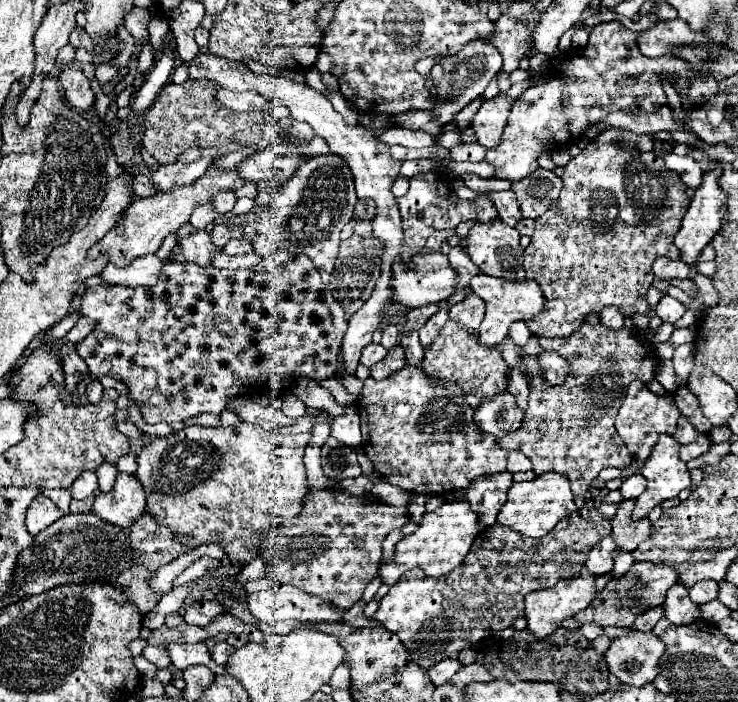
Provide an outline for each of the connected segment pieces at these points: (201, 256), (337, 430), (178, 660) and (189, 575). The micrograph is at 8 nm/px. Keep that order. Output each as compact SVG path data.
M193 230L189 236L181 238L177 246L179 246L179 250L187 262L195 262L199 266L207 266L209 264L207 260L211 256L221 254L221 250L215 250L211 246L209 234L205 230Z
M355 406L345 408L345 412L333 418L331 436L345 446L359 446L361 444L361 430L359 430L359 412Z
M197 642L197 644L169 644L167 646L169 654L171 654L171 664L179 670L185 670L189 666L195 666L195 664L203 664L207 668L211 668L215 674L223 674L225 668L215 664L211 660L211 654L209 654L209 648L205 642Z
M203 556L203 558L199 558L197 562L193 562L189 568L185 568L185 570L173 580L173 586L181 586L181 584L187 584L187 582L191 582L191 580L197 580L197 578L201 578L209 568L217 568L217 566L221 566L219 560L213 560L213 558L209 558L209 556Z

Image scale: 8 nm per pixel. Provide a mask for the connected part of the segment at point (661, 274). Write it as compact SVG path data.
M661 257L653 262L653 273L659 280L669 281L670 279L687 279L690 272L690 266L683 261L672 261Z

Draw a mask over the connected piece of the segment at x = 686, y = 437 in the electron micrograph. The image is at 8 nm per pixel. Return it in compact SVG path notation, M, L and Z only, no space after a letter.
M681 418L681 420L679 420L679 438L677 438L677 440L679 440L681 444L689 444L689 442L693 442L697 436L699 436L699 434L697 434L697 430L689 424L689 420L687 420L687 418Z

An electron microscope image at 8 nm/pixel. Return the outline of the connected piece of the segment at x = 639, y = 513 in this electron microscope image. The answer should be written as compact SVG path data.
M661 436L645 460L641 474L647 480L645 492L637 498L633 520L645 518L655 506L667 498L679 496L681 490L691 486L689 470L685 462L679 460L681 444L673 436Z

